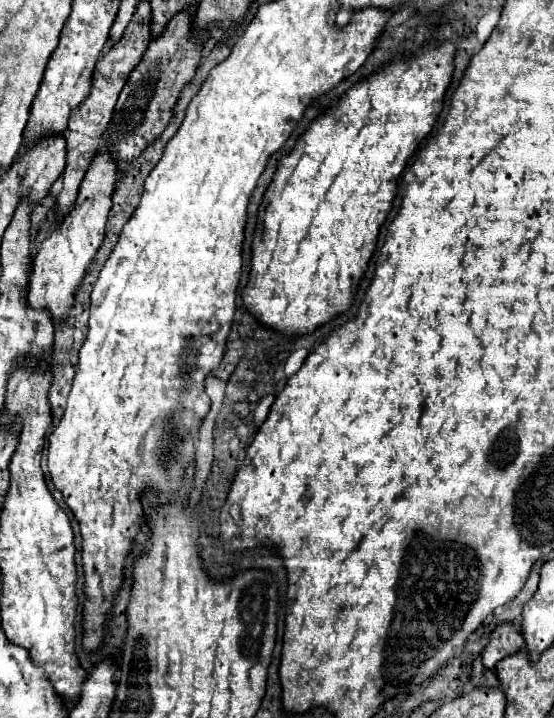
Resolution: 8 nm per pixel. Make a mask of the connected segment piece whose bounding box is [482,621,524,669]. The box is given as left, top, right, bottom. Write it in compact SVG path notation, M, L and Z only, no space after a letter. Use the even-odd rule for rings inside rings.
M512 621L500 623L490 633L490 639L482 651L482 663L484 663L484 667L494 669L494 665L500 659L520 651L522 647L524 647L524 639L522 639L522 633L516 629L516 625Z

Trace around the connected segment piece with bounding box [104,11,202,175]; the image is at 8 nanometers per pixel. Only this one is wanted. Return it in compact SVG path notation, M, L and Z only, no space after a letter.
M186 11L174 15L168 21L164 33L148 45L142 61L132 71L118 97L114 119L110 121L108 131L104 135L108 153L118 167L118 175L124 175L126 169L142 155L142 151L150 143L154 143L162 135L162 131L170 123L178 95L190 83L200 63L200 51L202 51L202 41L192 43L190 13Z

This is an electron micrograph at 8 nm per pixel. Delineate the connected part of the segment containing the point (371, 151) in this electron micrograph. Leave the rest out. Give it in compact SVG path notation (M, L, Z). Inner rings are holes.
M442 43L438 47L424 47L418 51L418 55L410 61L394 61L382 67L382 71L362 79L360 83L356 83L350 91L346 91L340 101L330 107L324 115L320 115L318 119L312 121L312 125L306 129L304 135L300 135L296 147L280 161L274 179L268 187L268 197L264 199L260 213L258 213L258 223L256 223L256 233L254 233L254 241L252 241L252 271L250 271L250 279L248 285L244 289L244 305L248 307L250 313L256 315L256 319L272 329L278 329L286 335L290 333L310 333L316 327L324 325L326 321L330 321L332 317L344 313L354 297L354 291L366 271L366 265L374 253L376 247L376 239L378 239L378 231L380 225L386 221L390 209L392 209L392 201L396 197L396 187L398 187L398 177L402 173L402 169L406 167L406 161L410 159L410 155L416 151L418 143L432 131L440 111L442 111L442 99L446 93L446 87L450 85L452 79L452 69L454 69L454 51L456 47L450 43Z

